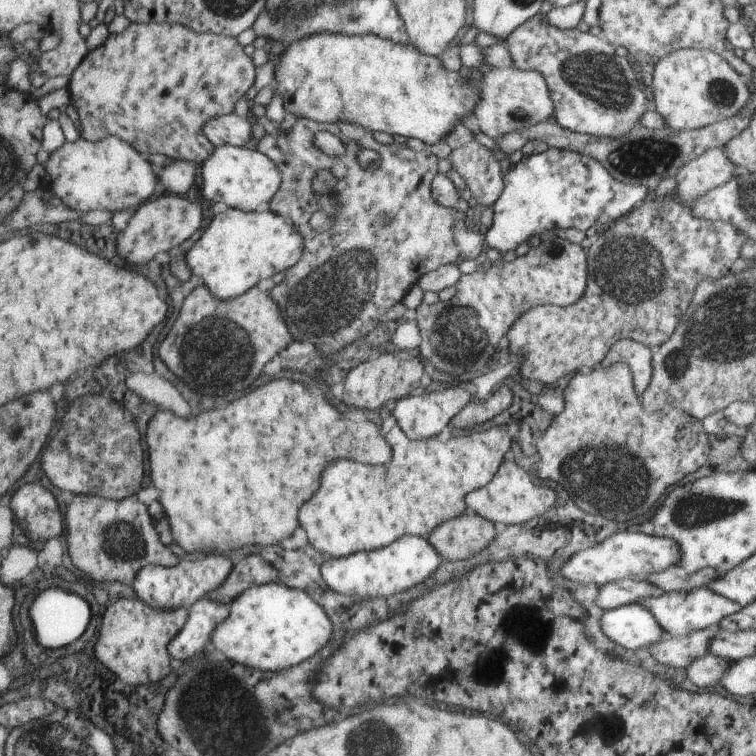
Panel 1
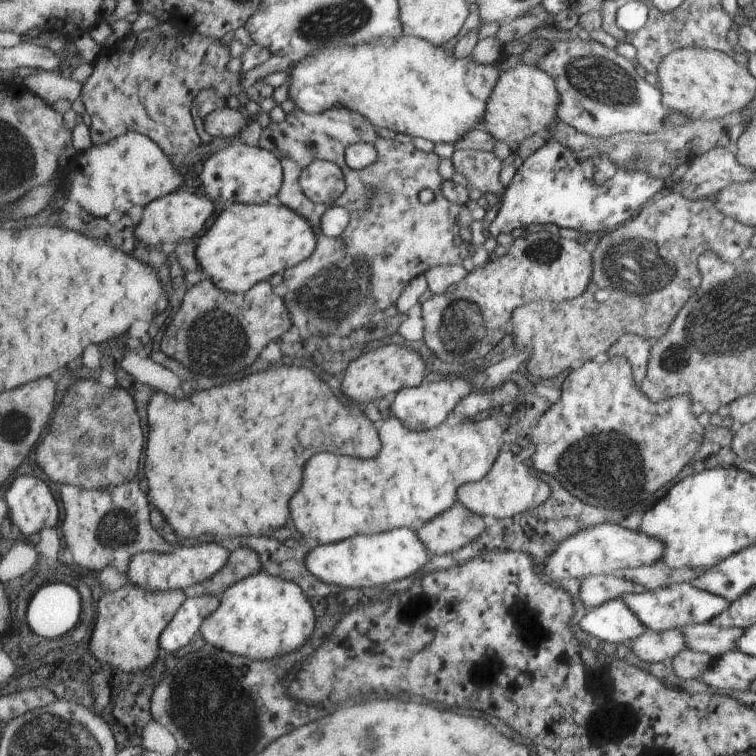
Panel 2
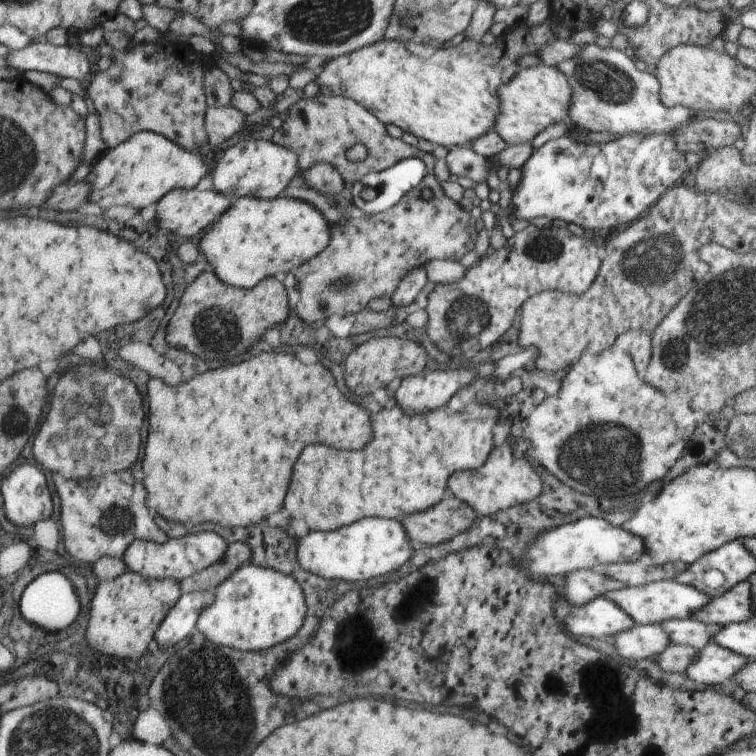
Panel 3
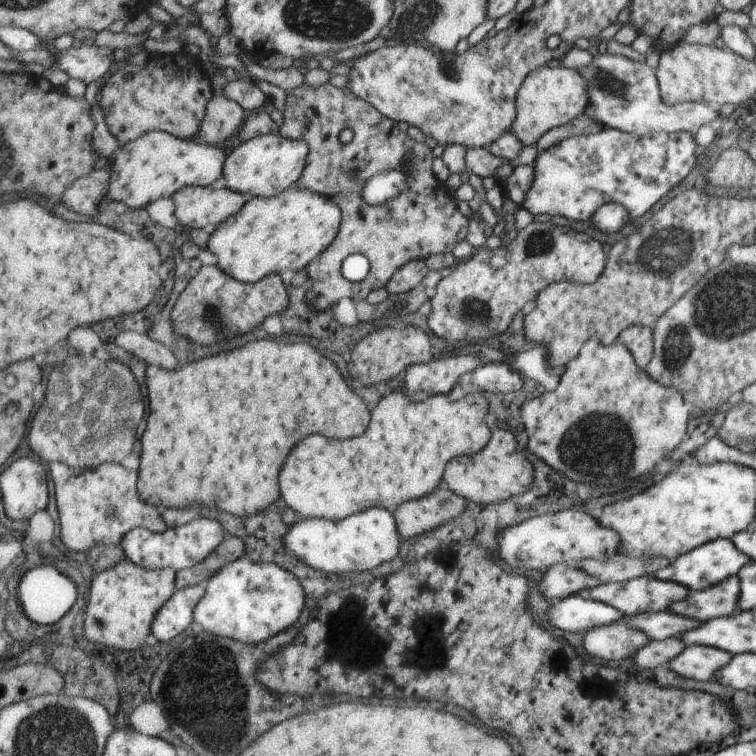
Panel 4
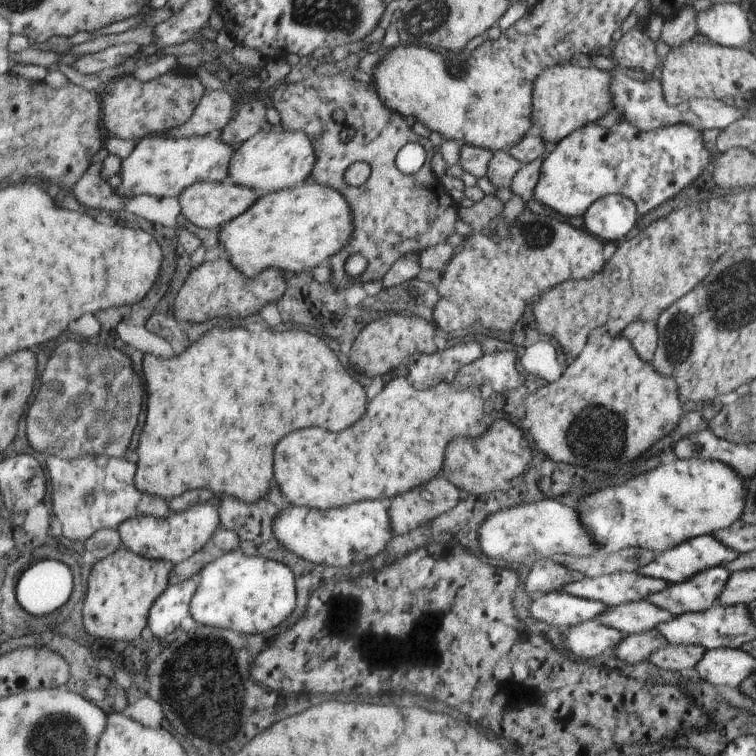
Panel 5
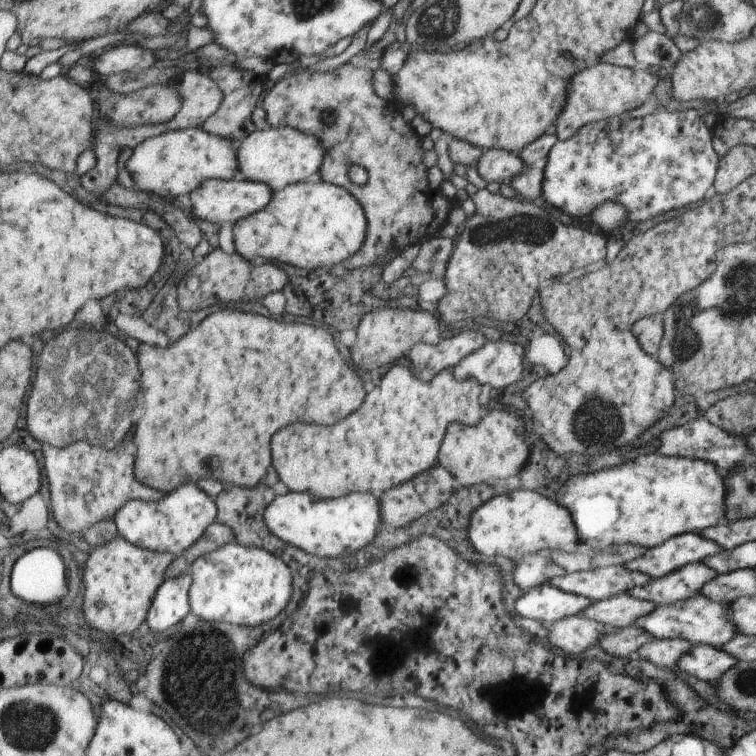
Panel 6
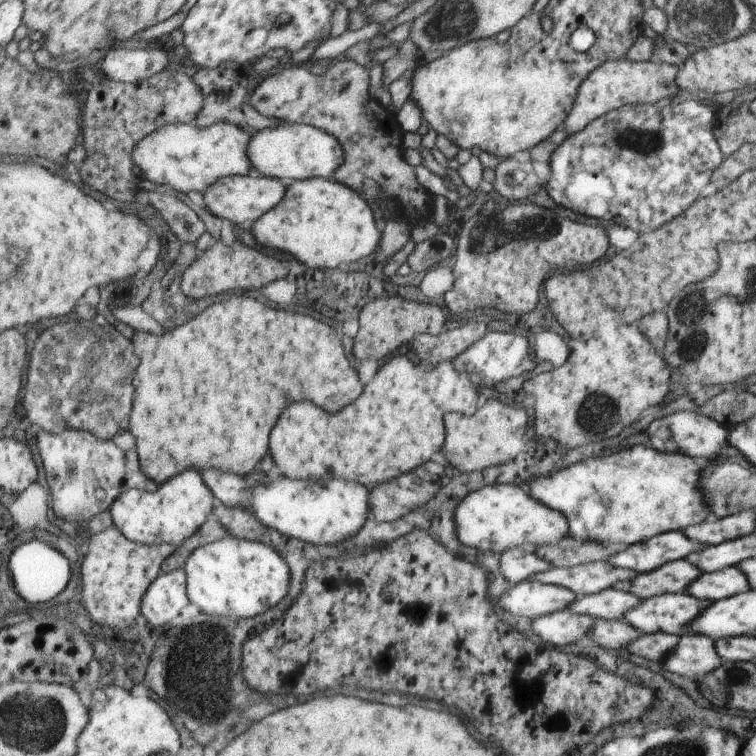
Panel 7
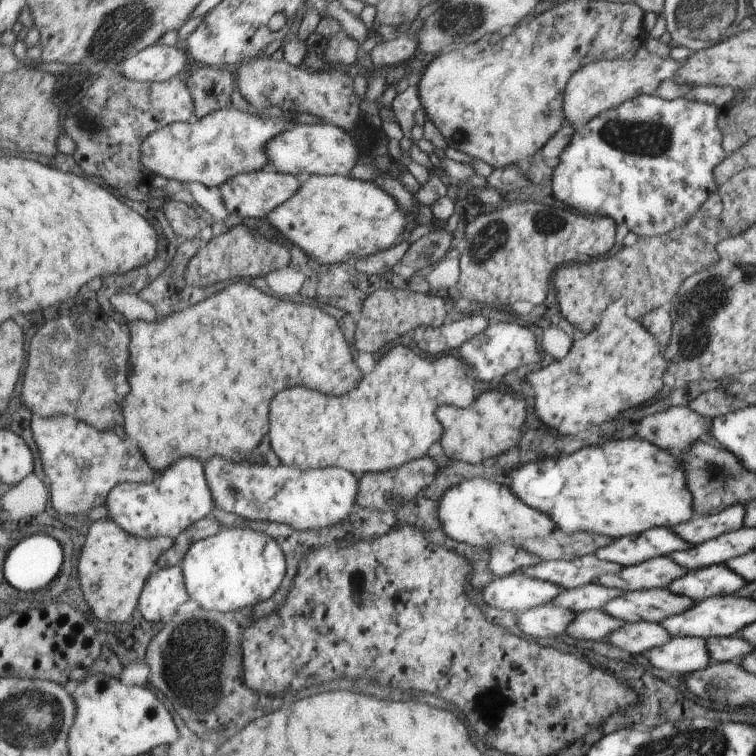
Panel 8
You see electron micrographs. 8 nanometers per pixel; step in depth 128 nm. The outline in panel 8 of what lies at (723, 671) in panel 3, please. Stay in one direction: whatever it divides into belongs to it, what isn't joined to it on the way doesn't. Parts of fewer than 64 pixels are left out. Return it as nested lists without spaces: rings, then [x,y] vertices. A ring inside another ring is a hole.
[[[653,622],[625,623],[617,633],[607,638],[607,642],[626,650],[630,654],[644,654],[649,650],[664,646],[673,640],[673,636],[665,627]]]

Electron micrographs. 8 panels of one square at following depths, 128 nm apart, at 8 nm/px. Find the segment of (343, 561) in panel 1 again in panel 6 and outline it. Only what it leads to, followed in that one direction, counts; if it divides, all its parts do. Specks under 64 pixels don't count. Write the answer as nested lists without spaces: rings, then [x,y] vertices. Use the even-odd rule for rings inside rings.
[[[288,491],[284,496],[274,497],[264,512],[264,522],[273,535],[318,558],[344,558],[366,546],[376,536],[376,526],[382,517],[378,500],[373,494],[362,492],[322,500],[312,498],[310,494]]]

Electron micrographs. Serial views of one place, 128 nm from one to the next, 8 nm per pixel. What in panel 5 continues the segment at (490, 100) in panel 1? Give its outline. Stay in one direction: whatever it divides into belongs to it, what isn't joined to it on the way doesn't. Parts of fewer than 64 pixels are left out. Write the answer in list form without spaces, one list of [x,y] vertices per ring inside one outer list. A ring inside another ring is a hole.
[[[568,63],[546,69],[534,82],[533,90],[533,127],[538,128],[542,140],[556,144],[576,129],[614,112],[610,82],[613,82],[610,72],[595,67]]]

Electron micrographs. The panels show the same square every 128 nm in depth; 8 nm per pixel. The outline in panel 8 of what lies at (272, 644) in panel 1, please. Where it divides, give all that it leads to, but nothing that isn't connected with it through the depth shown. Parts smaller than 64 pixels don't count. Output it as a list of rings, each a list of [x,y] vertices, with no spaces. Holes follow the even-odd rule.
[[[222,526],[216,535],[195,543],[182,566],[191,598],[196,600],[201,608],[215,610],[218,613],[236,612],[256,605],[262,600],[269,600],[278,591],[286,575],[285,557],[274,538],[250,528]]]

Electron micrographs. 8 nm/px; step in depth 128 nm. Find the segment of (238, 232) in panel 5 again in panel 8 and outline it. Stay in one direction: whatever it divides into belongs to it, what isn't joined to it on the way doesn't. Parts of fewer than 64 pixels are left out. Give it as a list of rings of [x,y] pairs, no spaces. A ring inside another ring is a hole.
[[[318,175],[305,178],[301,189],[284,202],[266,219],[288,240],[297,244],[311,259],[320,264],[353,262],[361,257],[390,249],[408,224],[408,213],[399,209],[394,198],[373,181],[364,181],[348,175]]]

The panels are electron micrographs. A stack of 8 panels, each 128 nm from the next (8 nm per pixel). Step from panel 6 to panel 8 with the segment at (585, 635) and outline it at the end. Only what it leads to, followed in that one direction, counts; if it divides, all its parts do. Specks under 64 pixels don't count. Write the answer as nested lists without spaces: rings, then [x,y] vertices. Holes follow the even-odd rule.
[[[552,603],[544,606],[537,606],[530,609],[526,614],[521,615],[520,628],[528,636],[536,638],[560,638],[567,633],[568,624],[576,618],[576,613],[558,608]]]

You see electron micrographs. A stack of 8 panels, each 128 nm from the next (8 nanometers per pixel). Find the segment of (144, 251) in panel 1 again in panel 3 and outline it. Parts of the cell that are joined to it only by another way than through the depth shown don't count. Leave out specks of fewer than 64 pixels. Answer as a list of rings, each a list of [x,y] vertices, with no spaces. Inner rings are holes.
[[[176,189],[168,193],[158,202],[157,223],[160,228],[168,231],[170,235],[178,238],[192,238],[200,234],[204,228],[220,220],[228,210],[232,208],[228,197],[218,191],[198,190],[198,189]]]

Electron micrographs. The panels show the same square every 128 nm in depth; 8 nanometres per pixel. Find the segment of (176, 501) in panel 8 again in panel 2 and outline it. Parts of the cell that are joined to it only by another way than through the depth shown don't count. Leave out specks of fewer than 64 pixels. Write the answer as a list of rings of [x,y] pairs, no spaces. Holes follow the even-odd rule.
[[[202,542],[192,546],[176,546],[174,554],[158,554],[145,552],[134,557],[130,565],[129,576],[133,583],[154,592],[168,592],[169,590],[185,590],[194,584],[202,584],[209,578],[216,577],[228,564],[228,550],[218,548],[218,544]]]

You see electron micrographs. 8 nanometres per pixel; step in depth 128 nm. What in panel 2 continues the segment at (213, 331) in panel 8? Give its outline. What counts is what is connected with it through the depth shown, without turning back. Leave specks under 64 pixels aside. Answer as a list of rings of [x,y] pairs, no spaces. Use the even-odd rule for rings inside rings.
[[[272,366],[242,380],[202,390],[182,402],[158,394],[150,410],[150,430],[146,462],[150,494],[181,538],[200,538],[202,534],[230,536],[232,540],[270,536],[290,518],[288,500],[300,488],[302,468],[310,454],[332,446],[336,454],[374,458],[380,450],[376,426],[368,416],[352,416],[316,372],[298,366]]]

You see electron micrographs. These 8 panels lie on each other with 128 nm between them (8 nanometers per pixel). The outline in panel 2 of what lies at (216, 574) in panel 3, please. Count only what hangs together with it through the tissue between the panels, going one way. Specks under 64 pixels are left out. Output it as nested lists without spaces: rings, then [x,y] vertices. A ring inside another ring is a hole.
[[[238,547],[231,551],[230,562],[216,577],[209,578],[208,581],[204,581],[202,584],[190,586],[186,593],[189,597],[214,595],[220,599],[230,586],[234,586],[240,580],[262,571],[262,562],[260,562],[258,553],[248,547]]]

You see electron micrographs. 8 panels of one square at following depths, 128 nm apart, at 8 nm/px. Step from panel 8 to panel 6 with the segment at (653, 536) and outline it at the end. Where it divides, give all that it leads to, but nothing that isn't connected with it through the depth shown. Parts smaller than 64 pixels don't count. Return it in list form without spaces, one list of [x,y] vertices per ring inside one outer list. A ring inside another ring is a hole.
[[[686,533],[670,538],[656,548],[649,548],[640,558],[633,558],[624,566],[630,571],[638,571],[650,578],[662,578],[676,573],[695,562],[702,563],[705,558],[713,557],[724,550],[717,542],[699,533]]]

